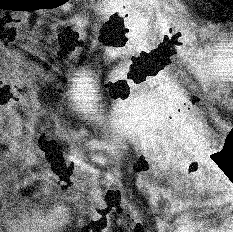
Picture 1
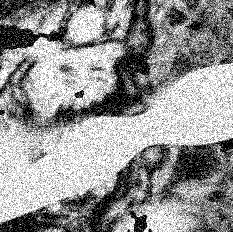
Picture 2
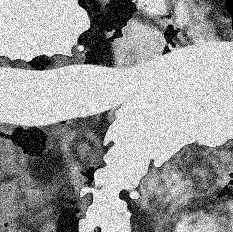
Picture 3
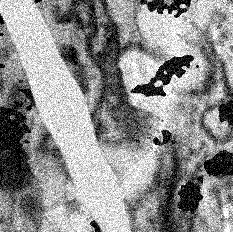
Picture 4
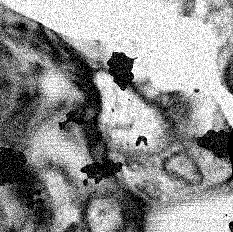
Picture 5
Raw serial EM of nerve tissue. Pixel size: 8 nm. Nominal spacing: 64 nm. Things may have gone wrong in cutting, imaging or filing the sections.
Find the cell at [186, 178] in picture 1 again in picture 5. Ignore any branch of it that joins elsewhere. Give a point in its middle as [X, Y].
[126, 125]

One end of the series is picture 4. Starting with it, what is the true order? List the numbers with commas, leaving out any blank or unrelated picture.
4, 5, 3, 2, 1

